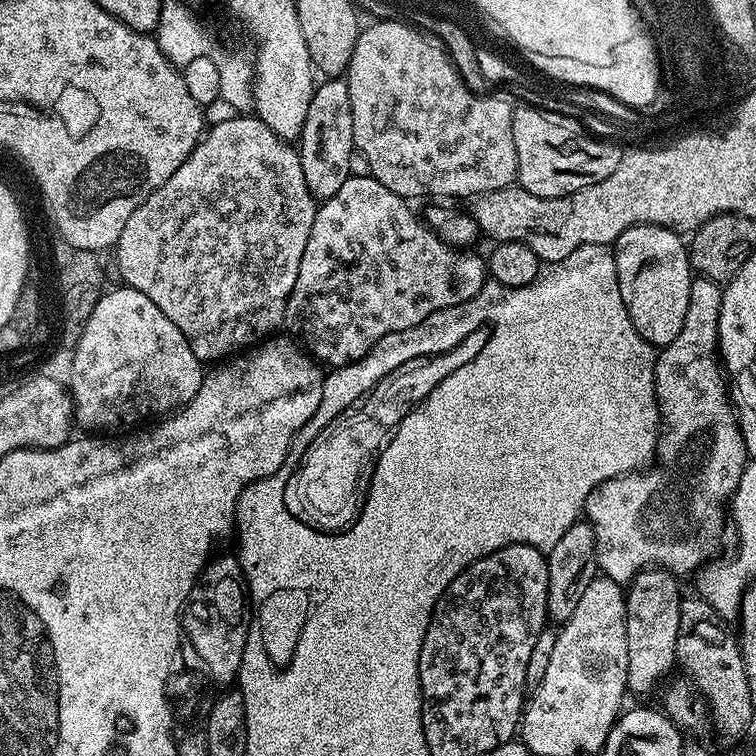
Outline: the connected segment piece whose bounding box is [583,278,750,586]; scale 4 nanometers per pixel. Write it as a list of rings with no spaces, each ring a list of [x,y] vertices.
[[[703,278],[693,279],[690,286],[690,306],[686,306],[686,322],[682,322],[682,330],[678,330],[678,338],[670,342],[666,347],[659,349],[656,358],[656,401],[660,407],[660,439],[656,442],[656,454],[654,463],[643,470],[627,472],[625,476],[615,476],[609,480],[603,480],[595,490],[586,498],[583,515],[587,523],[591,524],[596,539],[596,567],[603,575],[609,576],[615,584],[627,586],[632,579],[644,568],[662,567],[677,578],[691,577],[693,573],[704,567],[717,555],[716,547],[720,544],[720,535],[724,532],[724,520],[726,524],[726,509],[729,507],[730,498],[736,492],[738,482],[744,473],[745,464],[750,457],[744,439],[740,423],[736,420],[736,410],[732,407],[732,397],[728,391],[726,377],[722,371],[720,353],[718,351],[718,314],[720,313],[720,294],[722,288],[717,281]]]

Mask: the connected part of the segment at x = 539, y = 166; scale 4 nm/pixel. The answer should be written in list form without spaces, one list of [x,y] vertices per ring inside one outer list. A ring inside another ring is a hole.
[[[528,104],[512,109],[514,150],[518,150],[516,180],[519,187],[538,198],[574,194],[586,186],[594,186],[594,182],[602,182],[602,178],[610,178],[618,170],[621,149],[616,149],[607,138],[593,135],[575,115],[569,115],[539,112]]]

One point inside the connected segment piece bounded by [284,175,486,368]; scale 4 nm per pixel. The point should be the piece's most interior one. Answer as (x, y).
(371, 267)

